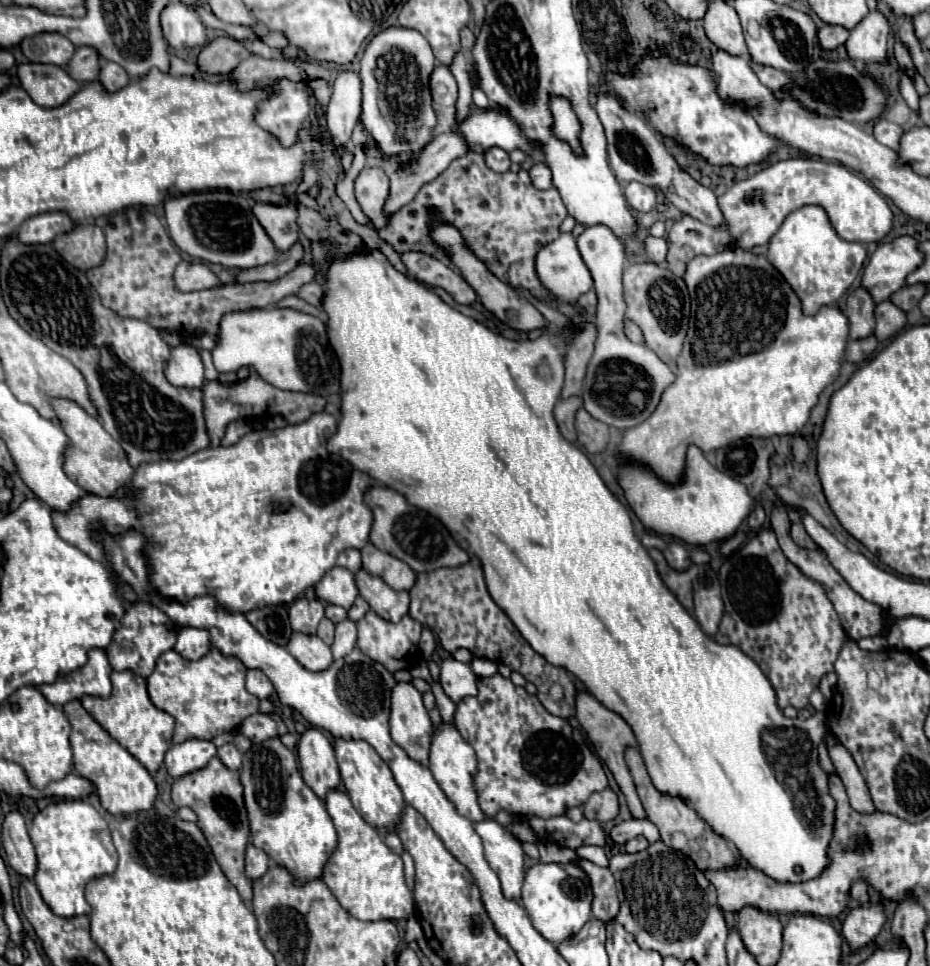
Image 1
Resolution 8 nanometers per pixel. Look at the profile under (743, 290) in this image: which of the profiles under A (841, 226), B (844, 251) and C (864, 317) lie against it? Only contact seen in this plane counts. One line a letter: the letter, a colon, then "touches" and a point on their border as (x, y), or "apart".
A: touches (743, 248)
B: touches (794, 290)
C: touches (849, 323)

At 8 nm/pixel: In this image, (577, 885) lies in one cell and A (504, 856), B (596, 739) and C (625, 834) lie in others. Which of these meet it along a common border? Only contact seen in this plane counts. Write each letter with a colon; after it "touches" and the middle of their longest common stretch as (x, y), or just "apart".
A: touches (522, 882)
B: apart
C: apart

